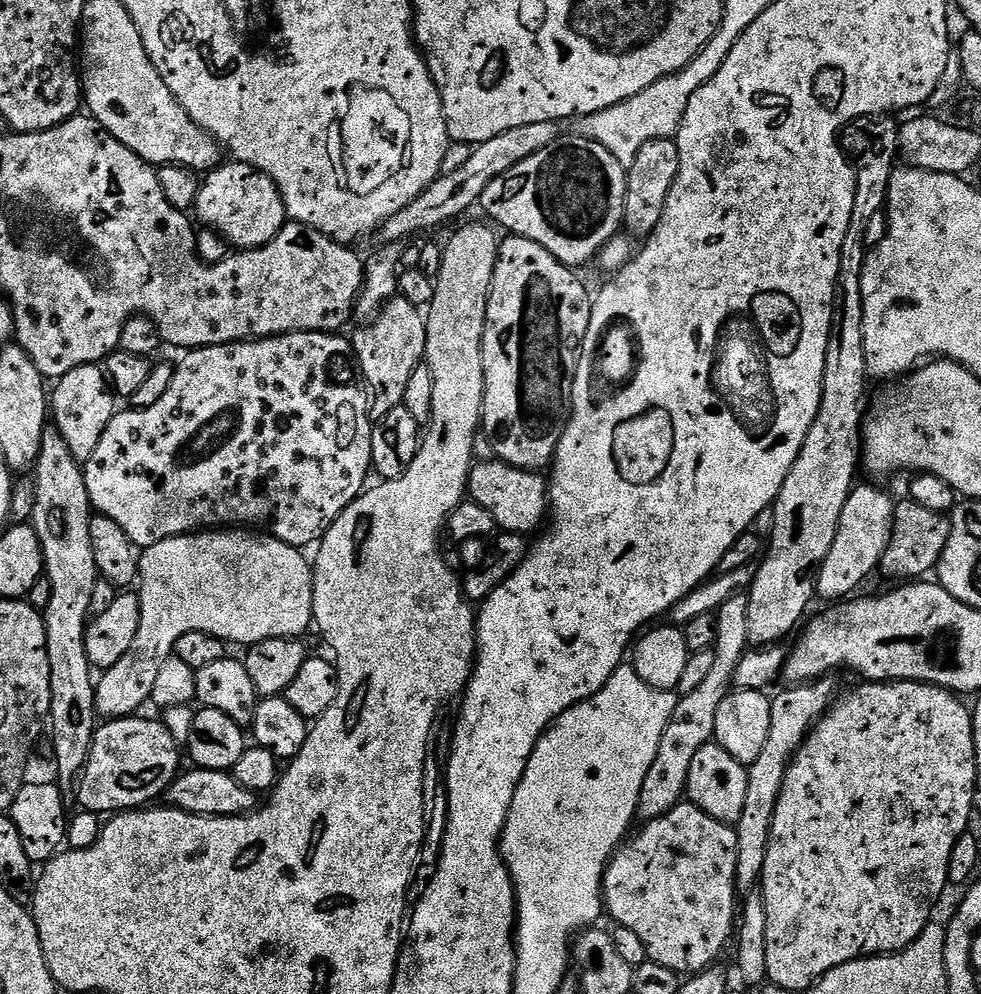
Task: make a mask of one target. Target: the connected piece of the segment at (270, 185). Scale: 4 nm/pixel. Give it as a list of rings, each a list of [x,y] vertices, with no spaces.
[[[224,162],[203,177],[194,216],[197,221],[200,219],[204,223],[205,229],[219,232],[233,249],[247,250],[249,248],[263,248],[264,245],[269,244],[283,230],[288,220],[288,211],[278,186],[265,172],[251,168],[248,164]]]

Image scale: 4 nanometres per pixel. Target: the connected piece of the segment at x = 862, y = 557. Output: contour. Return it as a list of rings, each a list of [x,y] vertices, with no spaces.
[[[863,482],[852,489],[846,506],[842,506],[842,518],[838,522],[838,534],[834,534],[834,546],[826,554],[826,562],[820,567],[820,577],[816,579],[819,599],[840,602],[851,597],[852,592],[868,575],[879,569],[886,548],[890,546],[892,523],[896,520],[896,504],[880,488],[871,488]]]

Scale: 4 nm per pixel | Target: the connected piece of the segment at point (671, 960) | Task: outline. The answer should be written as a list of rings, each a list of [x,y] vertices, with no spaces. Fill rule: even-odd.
[[[691,802],[677,804],[674,810],[670,810],[664,816],[659,816],[656,820],[647,821],[643,827],[644,829],[640,833],[637,831],[631,838],[625,839],[624,843],[616,849],[615,856],[613,856],[612,861],[604,872],[604,907],[607,915],[609,917],[612,915],[619,927],[626,930],[634,930],[634,934],[638,934],[638,938],[642,938],[642,943],[646,946],[646,954],[650,960],[681,974],[703,972],[704,969],[713,967],[719,961],[716,959],[723,954],[724,947],[727,944],[729,947],[730,941],[734,936],[734,929],[738,924],[738,893],[736,890],[738,838],[736,837],[735,827],[710,818],[710,814],[706,814],[701,808],[694,806]]]

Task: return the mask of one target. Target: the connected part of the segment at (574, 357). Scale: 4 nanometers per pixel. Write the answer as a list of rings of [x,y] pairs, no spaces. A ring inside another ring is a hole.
[[[511,234],[499,241],[496,250],[496,265],[492,275],[492,285],[488,291],[488,309],[484,323],[484,345],[482,346],[482,370],[484,371],[484,410],[482,413],[482,432],[488,435],[492,443],[495,459],[515,468],[544,470],[551,465],[556,456],[556,447],[568,428],[568,418],[572,414],[572,387],[576,381],[576,367],[580,361],[580,347],[586,338],[586,330],[590,326],[593,297],[588,296],[588,288],[576,277],[577,273],[568,265],[558,262],[550,250],[538,246],[538,242],[530,242],[530,238],[522,238]]]

